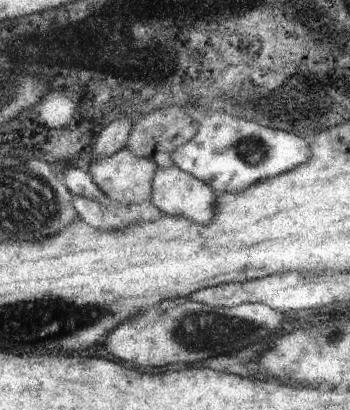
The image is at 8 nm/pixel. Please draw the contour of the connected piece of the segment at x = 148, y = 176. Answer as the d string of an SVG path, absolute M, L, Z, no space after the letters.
M128 148L104 159L94 158L89 165L89 173L95 184L109 198L121 205L138 205L145 201L151 201L154 191L152 182L158 170L159 166L153 159L139 157Z

